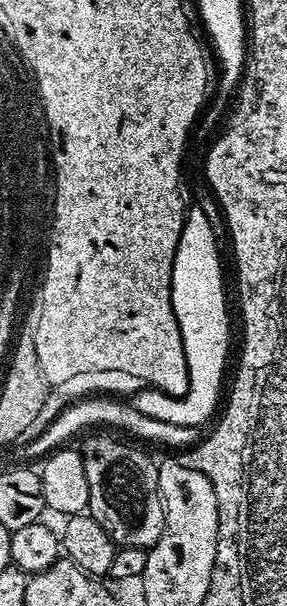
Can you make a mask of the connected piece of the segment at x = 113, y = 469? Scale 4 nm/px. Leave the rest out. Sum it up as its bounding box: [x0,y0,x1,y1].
[82,434,164,549]

